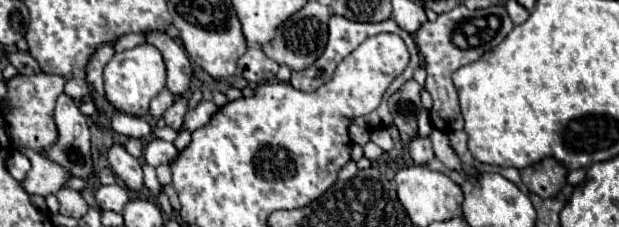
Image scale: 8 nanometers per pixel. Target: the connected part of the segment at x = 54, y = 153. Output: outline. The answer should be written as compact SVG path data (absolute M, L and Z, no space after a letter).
M65 93L57 97L55 123L59 129L59 139L49 151L43 151L43 155L67 167L75 177L87 177L93 173L91 133L87 117L83 117L75 101Z

